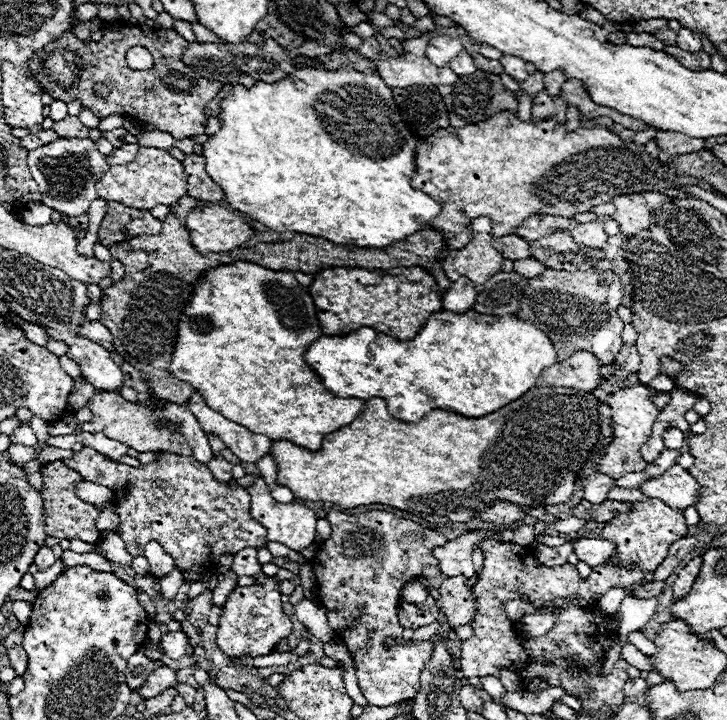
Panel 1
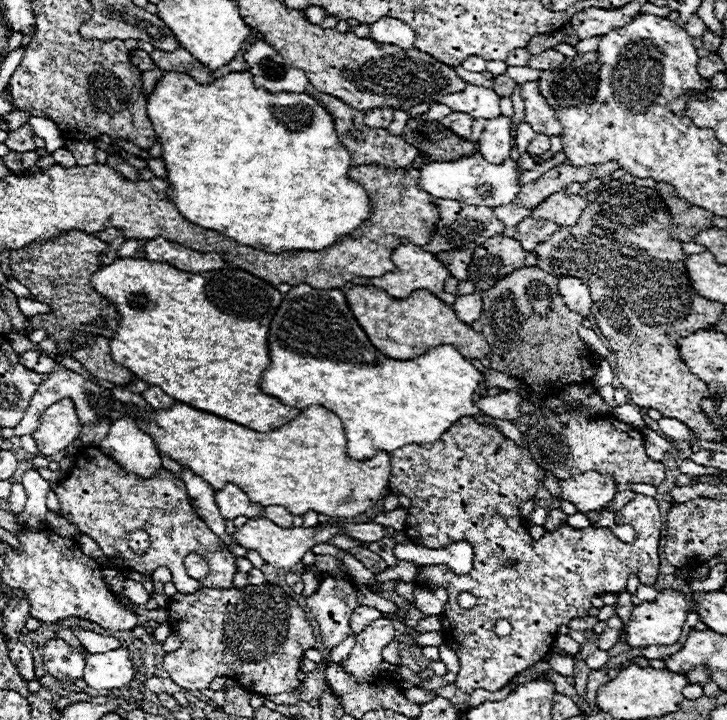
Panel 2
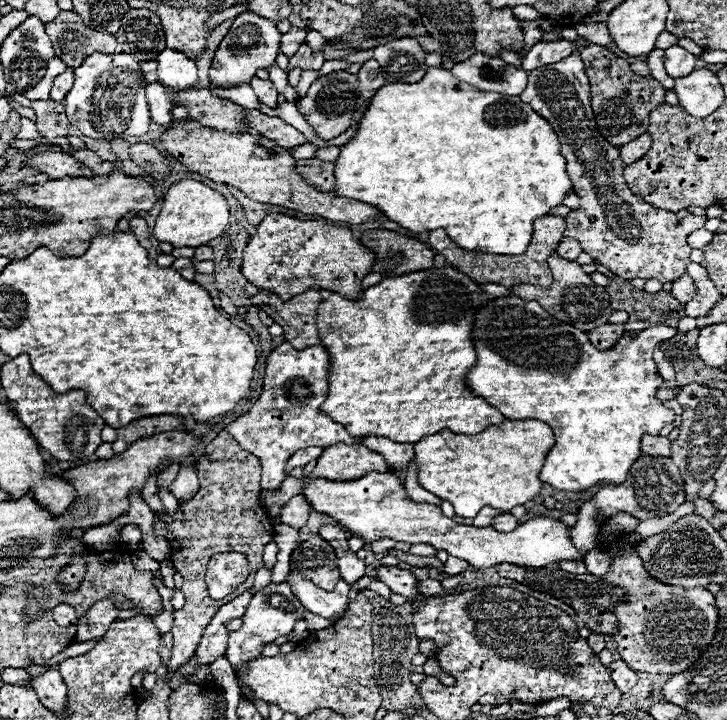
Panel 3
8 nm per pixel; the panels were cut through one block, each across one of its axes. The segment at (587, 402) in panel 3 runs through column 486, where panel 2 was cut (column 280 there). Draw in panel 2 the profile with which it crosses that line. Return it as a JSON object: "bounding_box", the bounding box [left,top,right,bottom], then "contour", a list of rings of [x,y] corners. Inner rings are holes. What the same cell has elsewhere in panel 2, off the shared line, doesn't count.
{"bounding_box":[260,284,484,460],"contour":[[[308,284],[294,286],[272,316],[268,352],[270,364],[262,372],[260,388],[270,396],[280,398],[280,402],[290,408],[302,410],[306,406],[324,406],[334,412],[342,420],[346,454],[352,460],[370,460],[378,452],[392,454],[406,444],[432,444],[462,416],[480,414],[472,394],[480,388],[484,376],[464,360],[458,350],[452,346],[438,346],[414,360],[392,360],[382,356],[356,322],[344,292],[338,288],[320,290]]]}

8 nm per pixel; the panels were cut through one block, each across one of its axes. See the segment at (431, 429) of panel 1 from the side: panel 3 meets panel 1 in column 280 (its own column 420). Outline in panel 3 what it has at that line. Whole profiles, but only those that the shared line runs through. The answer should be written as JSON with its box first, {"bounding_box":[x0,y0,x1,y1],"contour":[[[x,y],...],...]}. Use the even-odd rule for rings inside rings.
{"bounding_box":[414,420,554,518],"contour":[[[504,420],[502,424],[488,426],[480,434],[452,434],[450,430],[442,430],[434,436],[426,436],[414,444],[416,450],[416,466],[418,466],[418,482],[428,492],[436,494],[440,500],[448,500],[458,516],[474,518],[484,506],[492,506],[496,510],[508,512],[514,506],[526,504],[536,498],[542,490],[542,482],[538,480],[544,458],[554,446],[552,428],[540,420]]]}

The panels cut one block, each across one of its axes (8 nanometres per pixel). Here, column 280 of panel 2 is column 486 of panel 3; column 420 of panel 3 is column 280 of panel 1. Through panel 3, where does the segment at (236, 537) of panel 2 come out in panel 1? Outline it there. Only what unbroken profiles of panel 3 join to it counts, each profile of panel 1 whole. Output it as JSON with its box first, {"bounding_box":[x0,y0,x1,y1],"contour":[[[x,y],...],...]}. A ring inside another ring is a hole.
{"bounding_box":[248,476,316,550],"contour":[[[256,476],[254,480],[254,486],[248,488],[248,494],[250,494],[250,514],[256,522],[260,522],[266,532],[268,532],[268,540],[270,542],[280,542],[284,546],[288,546],[290,550],[304,550],[306,546],[310,546],[314,542],[314,536],[316,536],[316,514],[306,508],[304,504],[280,504],[276,502],[272,496],[270,496],[270,490],[266,486],[266,482]]]}

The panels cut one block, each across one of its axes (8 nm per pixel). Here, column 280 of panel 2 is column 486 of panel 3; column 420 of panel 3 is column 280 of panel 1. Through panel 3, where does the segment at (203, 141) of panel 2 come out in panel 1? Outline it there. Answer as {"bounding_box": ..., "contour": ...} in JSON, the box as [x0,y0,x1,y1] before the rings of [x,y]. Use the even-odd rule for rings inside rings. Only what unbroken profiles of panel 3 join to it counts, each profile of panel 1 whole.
{"bounding_box":[202,68,440,248],"contour":[[[302,68],[292,72],[290,78],[282,78],[274,84],[258,80],[252,88],[246,88],[242,84],[236,84],[230,94],[220,102],[220,122],[222,128],[210,136],[202,144],[204,148],[204,160],[206,160],[206,170],[208,176],[224,190],[224,200],[234,208],[250,218],[258,220],[260,224],[268,226],[274,232],[300,232],[300,234],[310,234],[318,238],[332,240],[336,244],[352,244],[352,246],[362,246],[362,248],[384,248],[390,246],[392,242],[404,240],[418,230],[422,230],[424,224],[428,224],[436,214],[440,214],[440,204],[436,204],[428,194],[422,190],[414,190],[410,186],[410,178],[414,172],[414,148],[418,144],[418,138],[412,136],[408,126],[398,114],[398,108],[392,98],[392,90],[384,84],[384,80],[374,74],[374,72],[356,72],[350,68],[340,68],[336,72],[326,72],[326,70],[314,70],[314,68]]]}

